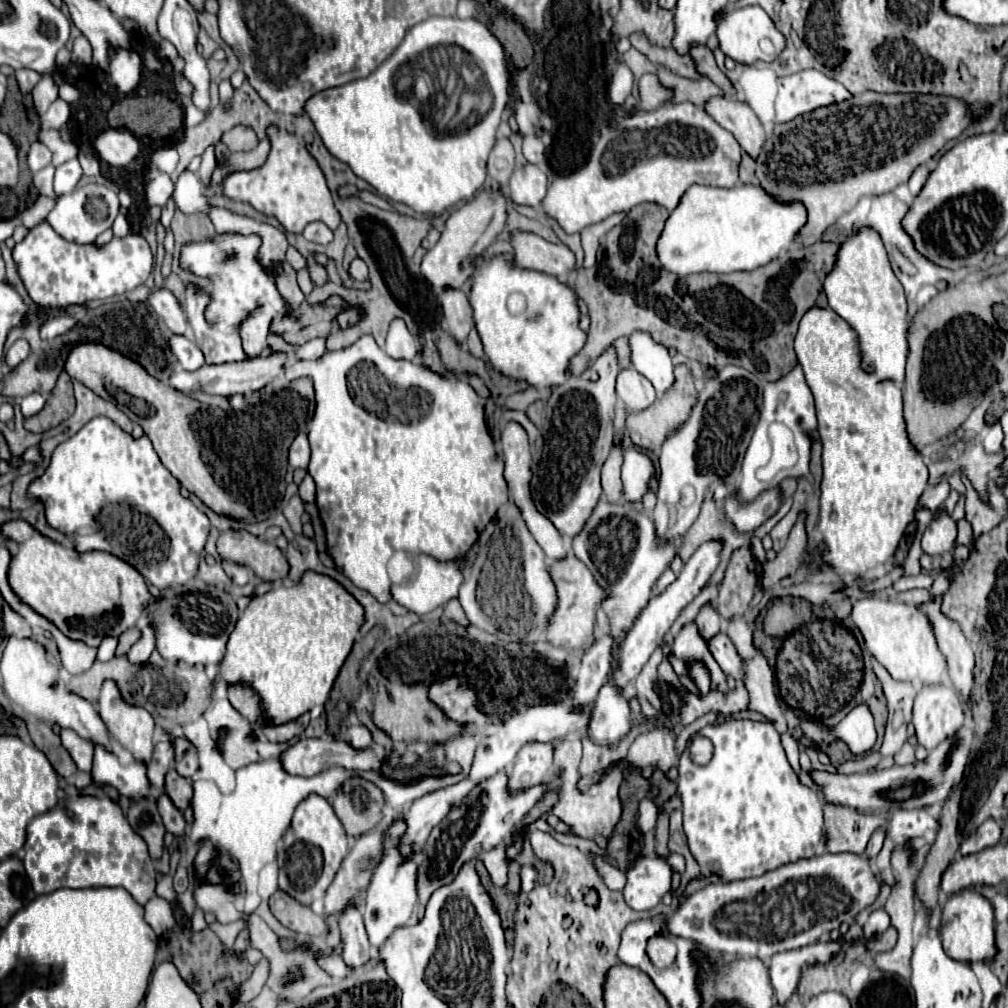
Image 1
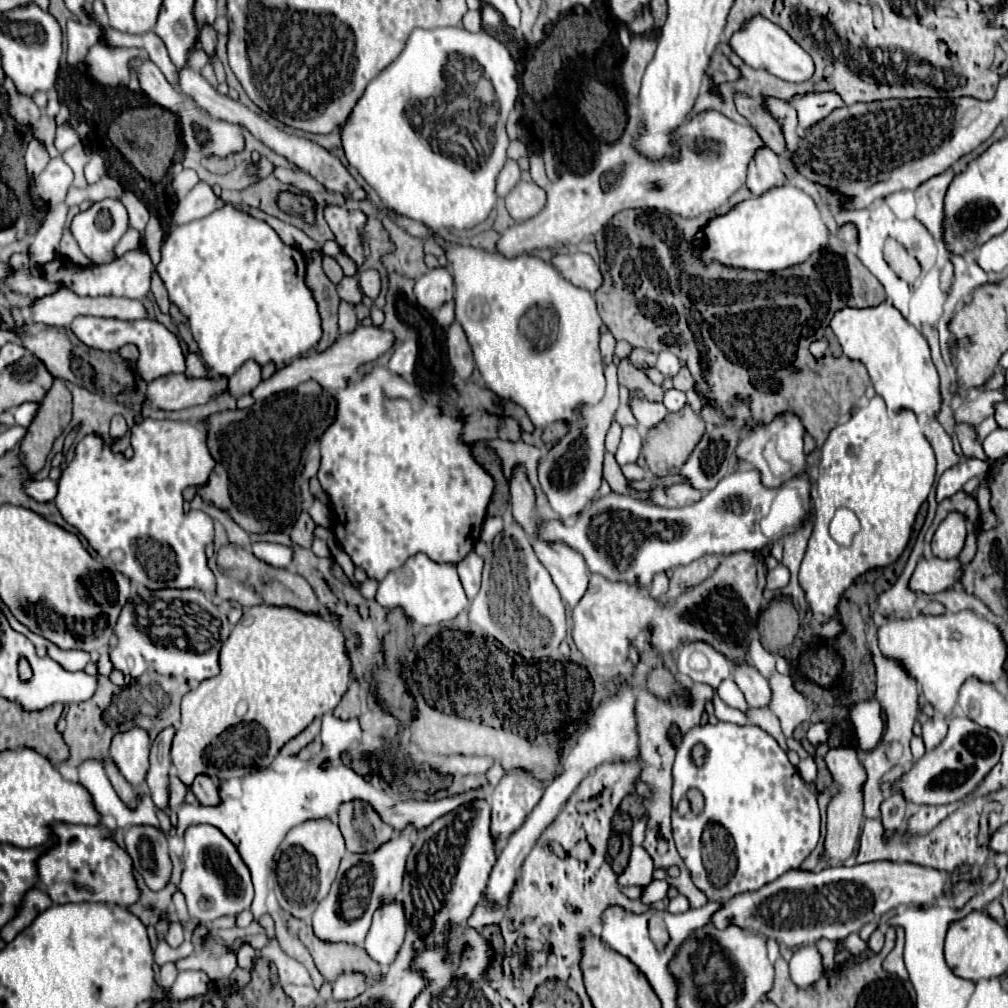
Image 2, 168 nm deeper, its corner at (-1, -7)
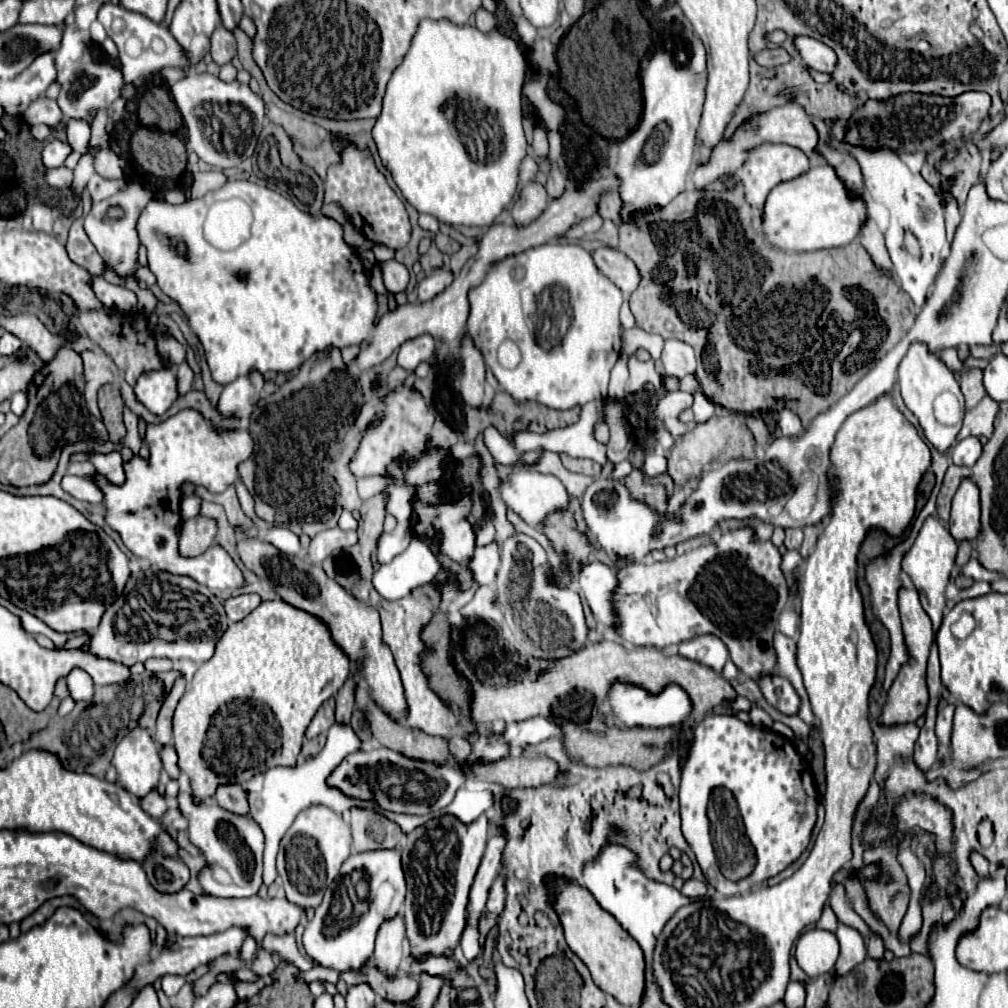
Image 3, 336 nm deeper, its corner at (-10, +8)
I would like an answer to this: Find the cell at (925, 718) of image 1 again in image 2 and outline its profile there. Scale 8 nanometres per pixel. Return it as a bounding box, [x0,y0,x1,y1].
[921,714,949,750]

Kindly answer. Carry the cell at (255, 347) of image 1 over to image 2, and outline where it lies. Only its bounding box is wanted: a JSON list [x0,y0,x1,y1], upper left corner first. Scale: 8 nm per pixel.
[229,360,261,398]

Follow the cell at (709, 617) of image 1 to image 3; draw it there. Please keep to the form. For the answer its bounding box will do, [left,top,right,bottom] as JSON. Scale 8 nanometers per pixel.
[678,635,728,673]

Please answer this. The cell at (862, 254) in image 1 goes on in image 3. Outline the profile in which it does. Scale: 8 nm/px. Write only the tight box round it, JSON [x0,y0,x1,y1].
[898,345,966,453]

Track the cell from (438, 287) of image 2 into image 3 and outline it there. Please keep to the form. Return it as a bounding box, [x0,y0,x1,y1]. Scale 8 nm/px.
[418,269,452,301]

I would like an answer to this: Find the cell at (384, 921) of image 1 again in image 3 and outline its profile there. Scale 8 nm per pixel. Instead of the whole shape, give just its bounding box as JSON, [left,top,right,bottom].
[372,917,406,977]

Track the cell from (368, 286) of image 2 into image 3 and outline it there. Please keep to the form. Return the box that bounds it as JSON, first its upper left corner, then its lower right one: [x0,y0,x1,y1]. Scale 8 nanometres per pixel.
[380,261,410,293]

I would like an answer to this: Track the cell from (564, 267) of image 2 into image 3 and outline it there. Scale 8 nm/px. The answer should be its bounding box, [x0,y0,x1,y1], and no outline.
[592,247,642,295]

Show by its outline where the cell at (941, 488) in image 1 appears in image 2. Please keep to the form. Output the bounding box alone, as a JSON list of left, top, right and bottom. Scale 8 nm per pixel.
[937,460,989,502]

